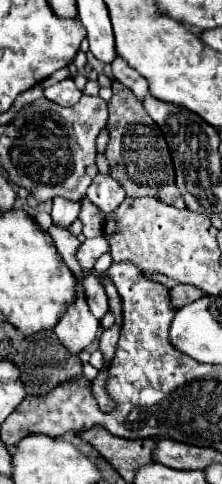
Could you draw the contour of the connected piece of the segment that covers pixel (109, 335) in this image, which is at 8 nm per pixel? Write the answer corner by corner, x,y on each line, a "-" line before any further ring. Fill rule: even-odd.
112,325
110,329
106,329
100,337
100,351
104,353
104,359
110,363
114,353
116,353
116,343
118,343
118,335
120,335
120,327

